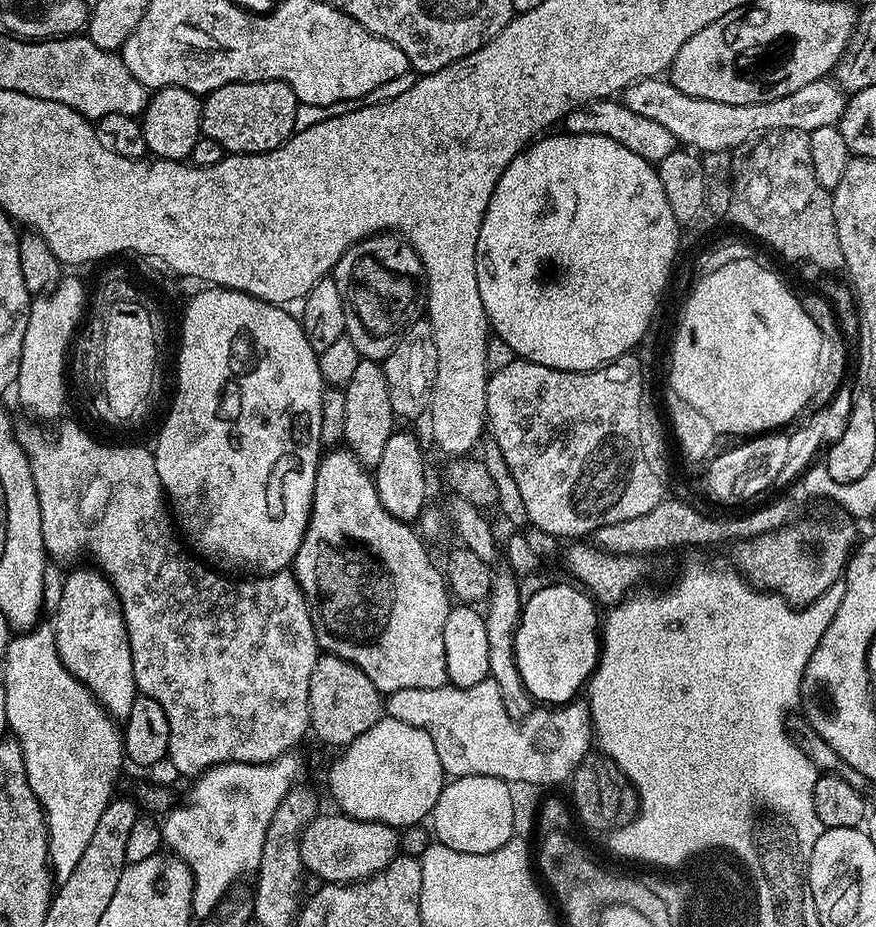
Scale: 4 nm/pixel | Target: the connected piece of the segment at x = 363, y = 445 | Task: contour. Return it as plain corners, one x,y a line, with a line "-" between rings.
361,358
358,370
354,370
354,378
350,378
343,394
346,398
344,440
365,466
375,466
382,458
382,450
386,450
386,442
394,431
394,413
383,363

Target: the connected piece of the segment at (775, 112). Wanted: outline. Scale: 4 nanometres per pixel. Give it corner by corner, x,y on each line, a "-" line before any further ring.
651,76
626,86
622,93
622,103
634,110
634,114
643,114
645,118
666,126
666,130
670,130
670,134
674,134
681,145
697,153
707,154
732,152
740,147
743,149
766,132
802,130
816,134
819,128
839,125
844,113
846,93
839,84
825,78
810,82
810,86
802,86
802,90
794,90
794,94
786,94
786,98
774,98
770,102
731,104
710,102
710,98
690,98
690,94
678,90
671,79

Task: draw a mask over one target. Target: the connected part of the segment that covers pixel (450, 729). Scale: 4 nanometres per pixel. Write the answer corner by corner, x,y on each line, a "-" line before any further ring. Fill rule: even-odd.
489,678
478,682
478,686
458,688
445,686
426,690
398,690
391,693
391,715
415,728
421,728
434,742
438,758
449,777
493,776
516,784
560,784
571,781
579,767
589,755
588,743
593,743
593,718
587,703
567,703
563,706
544,706
541,712
516,721
508,704
504,701
504,692

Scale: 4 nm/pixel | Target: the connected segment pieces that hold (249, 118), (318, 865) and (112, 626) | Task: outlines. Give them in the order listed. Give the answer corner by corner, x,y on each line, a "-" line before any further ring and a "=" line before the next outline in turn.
280,80
218,86
218,90
203,97
200,131
205,137
220,143
228,154
274,150
285,144
296,131
297,105
296,91
=
341,812
333,813
324,816
323,814
317,815
304,826
299,836
300,860
310,874
312,872
325,883
355,883
383,872
397,857
400,850
398,849
399,833
397,829
389,827
388,824
370,823
368,820
354,819
352,816
345,816
=
76,568
64,580
60,601
56,604
56,625
54,625
56,649
66,670
70,670
70,674
74,674
74,678
78,678
88,687
88,691
100,701
100,707
108,716
127,718
130,714
130,706
134,706
138,693
134,682
132,651
130,650
128,627
124,621
122,601
103,571
92,568

